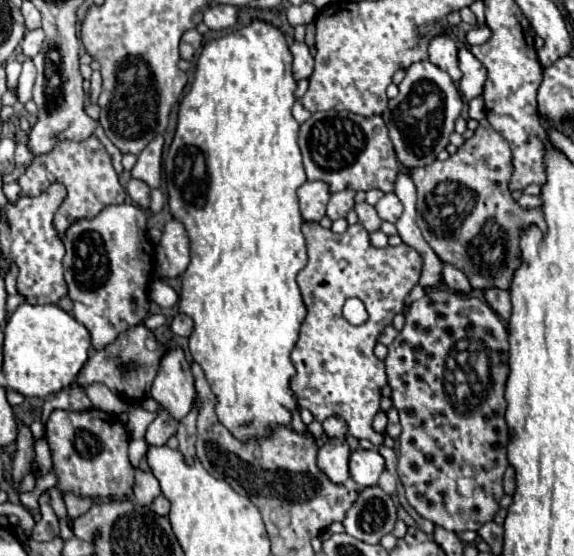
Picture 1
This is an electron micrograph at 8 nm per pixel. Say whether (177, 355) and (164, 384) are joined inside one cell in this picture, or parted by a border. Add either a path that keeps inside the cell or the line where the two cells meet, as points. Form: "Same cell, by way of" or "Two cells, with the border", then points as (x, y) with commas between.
Same cell, by way of (175, 371)

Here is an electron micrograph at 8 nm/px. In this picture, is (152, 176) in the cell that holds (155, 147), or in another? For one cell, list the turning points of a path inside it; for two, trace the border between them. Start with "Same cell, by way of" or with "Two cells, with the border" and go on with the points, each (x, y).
Same cell, by way of (154, 168)

